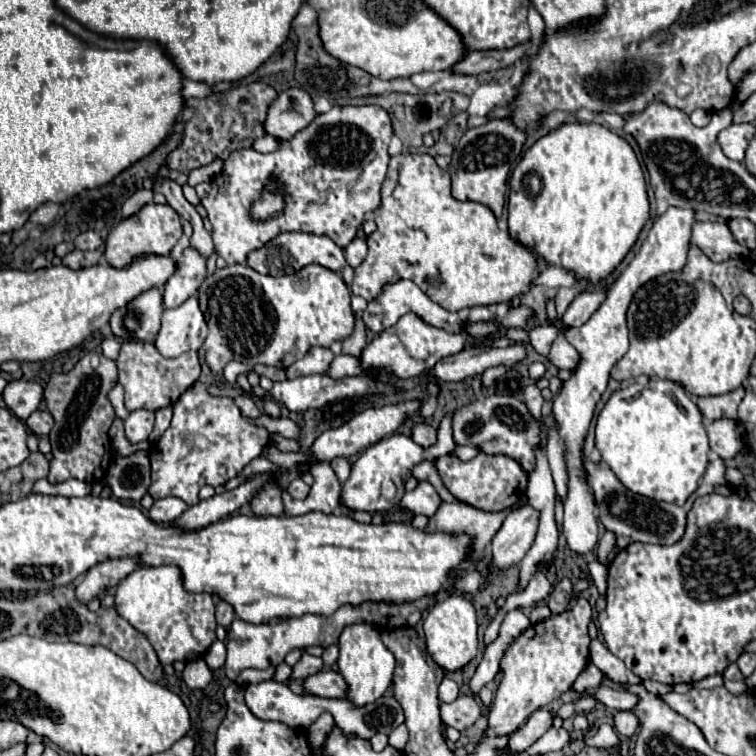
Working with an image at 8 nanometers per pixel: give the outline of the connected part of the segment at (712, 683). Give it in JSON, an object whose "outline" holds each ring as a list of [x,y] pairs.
{"outline":[[[714,675],[711,677],[706,677],[693,684],[696,689],[712,689],[717,686],[723,685],[723,675]]]}

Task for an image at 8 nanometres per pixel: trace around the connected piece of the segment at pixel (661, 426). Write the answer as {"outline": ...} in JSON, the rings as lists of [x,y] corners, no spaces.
{"outline":[[[665,379],[617,389],[597,415],[595,447],[627,489],[675,505],[683,505],[697,489],[709,453],[701,411],[681,387]]]}

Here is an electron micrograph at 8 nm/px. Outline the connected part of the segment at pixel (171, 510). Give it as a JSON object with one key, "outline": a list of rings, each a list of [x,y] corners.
{"outline":[[[165,497],[165,499],[157,499],[149,511],[153,521],[165,521],[171,523],[175,519],[179,519],[179,515],[183,515],[183,511],[187,511],[189,505],[183,503],[181,499],[175,497]]]}

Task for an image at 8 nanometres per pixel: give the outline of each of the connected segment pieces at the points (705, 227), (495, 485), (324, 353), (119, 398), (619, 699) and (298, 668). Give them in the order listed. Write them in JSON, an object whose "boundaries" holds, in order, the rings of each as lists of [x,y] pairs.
{"boundaries":[[[[695,221],[693,235],[695,237],[691,237],[691,243],[697,245],[715,263],[735,257],[747,257],[749,253],[747,247],[739,245],[731,237],[725,221]]],[[[479,453],[471,461],[463,463],[457,457],[445,455],[435,461],[437,471],[445,483],[445,487],[463,503],[473,505],[483,511],[503,511],[513,505],[517,505],[523,499],[525,487],[527,487],[527,473],[521,469],[521,465],[503,455],[485,455]]],[[[311,347],[307,351],[307,355],[299,361],[295,361],[285,373],[287,373],[287,379],[295,379],[295,377],[301,377],[301,375],[315,375],[315,373],[325,373],[333,361],[333,353],[331,349],[325,349],[325,347]]],[[[113,387],[113,389],[109,391],[109,401],[111,401],[117,417],[125,419],[125,417],[129,415],[129,411],[127,411],[125,405],[123,405],[123,389],[121,389],[121,387]]],[[[599,687],[597,691],[597,701],[601,701],[603,705],[611,707],[611,709],[625,709],[625,711],[631,711],[635,709],[635,705],[639,703],[639,697],[635,693],[629,693],[627,689],[621,689],[621,691],[615,691],[615,689],[609,689],[609,687]]],[[[303,651],[303,657],[293,665],[293,673],[291,673],[291,677],[297,679],[297,681],[303,681],[303,679],[307,679],[307,677],[319,673],[321,667],[323,667],[321,657],[313,657],[313,655],[309,655],[309,653]]]]}

